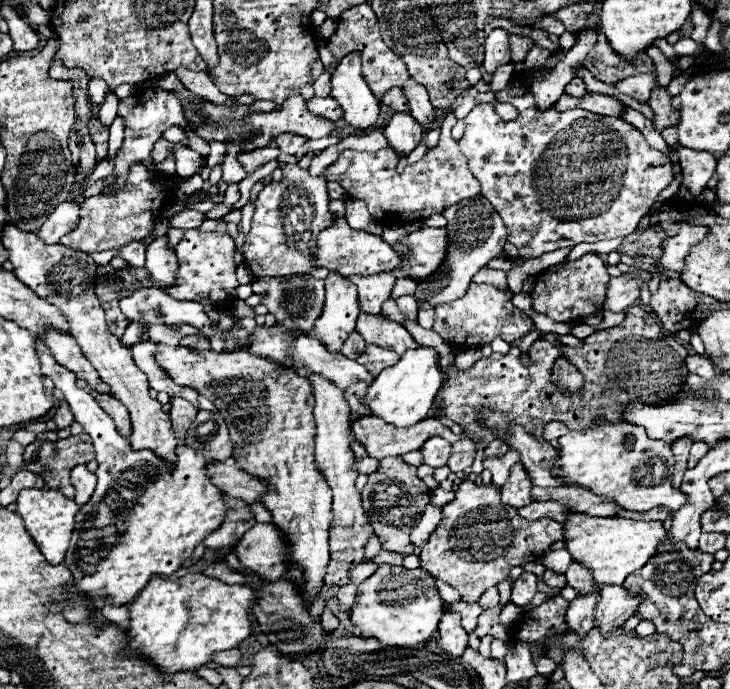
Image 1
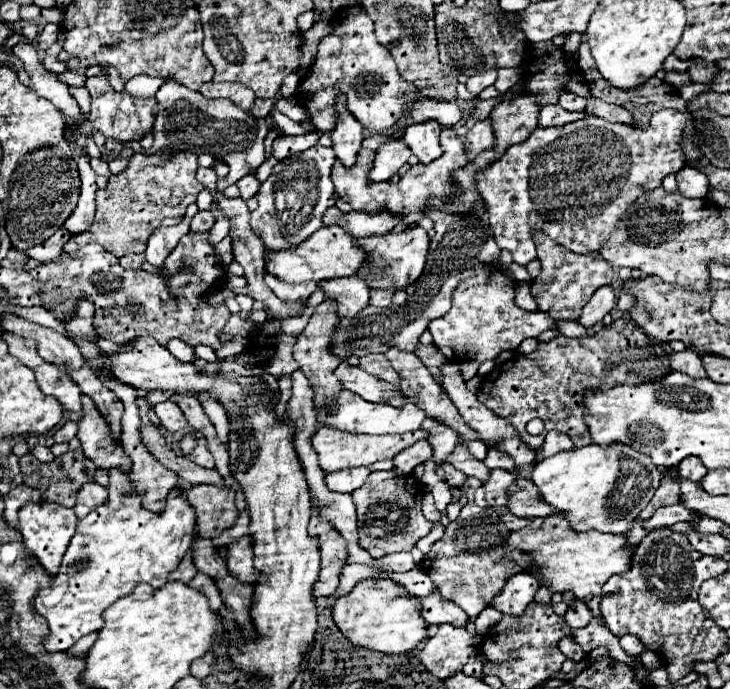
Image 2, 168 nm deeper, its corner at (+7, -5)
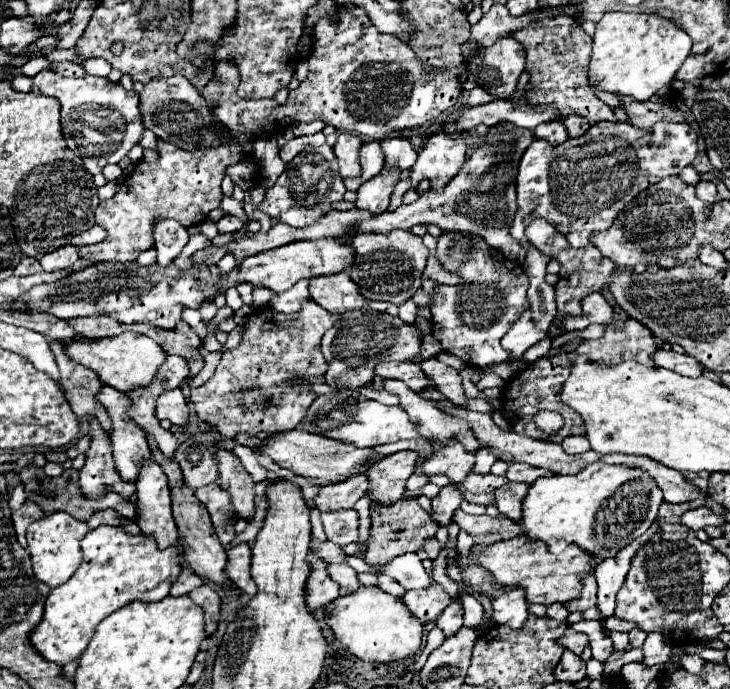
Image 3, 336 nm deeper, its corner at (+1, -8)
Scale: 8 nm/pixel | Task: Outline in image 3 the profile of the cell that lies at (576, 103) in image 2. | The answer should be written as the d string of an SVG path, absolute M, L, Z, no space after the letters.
M571 114L571 116L567 116L567 118L565 118L565 126L567 126L569 136L571 136L571 138L575 138L575 136L581 136L581 134L589 128L589 122L587 122L585 118L577 116L577 114Z

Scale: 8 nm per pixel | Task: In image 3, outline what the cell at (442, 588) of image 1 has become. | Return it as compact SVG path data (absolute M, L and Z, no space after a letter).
M379 576L377 586L379 586L381 590L385 590L385 592L397 596L397 598L403 598L403 596L407 594L407 590L405 590L397 580L393 580L393 578L389 578L389 576Z

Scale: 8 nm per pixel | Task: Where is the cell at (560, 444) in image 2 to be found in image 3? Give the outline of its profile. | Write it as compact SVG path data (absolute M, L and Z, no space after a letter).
M567 436L563 442L561 442L563 450L567 454L583 454L589 450L589 442L585 436Z

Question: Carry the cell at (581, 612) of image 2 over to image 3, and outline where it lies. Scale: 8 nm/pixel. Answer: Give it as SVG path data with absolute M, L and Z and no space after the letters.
M581 620L581 622L571 624L571 628L575 632L585 632L589 636L589 646L591 646L593 658L603 662L609 656L609 652L613 650L609 630L601 624L601 620Z

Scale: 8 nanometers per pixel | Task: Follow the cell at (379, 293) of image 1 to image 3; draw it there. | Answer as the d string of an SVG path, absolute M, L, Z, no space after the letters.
M341 272L337 276L321 276L321 280L309 282L311 300L333 314L345 314L349 310L363 310L367 298L359 292L357 284Z

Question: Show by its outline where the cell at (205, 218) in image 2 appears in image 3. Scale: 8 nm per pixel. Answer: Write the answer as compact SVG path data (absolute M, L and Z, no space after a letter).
M227 214L217 222L217 230L219 232L237 232L241 228L243 228L243 222L233 218L233 216L227 216Z

